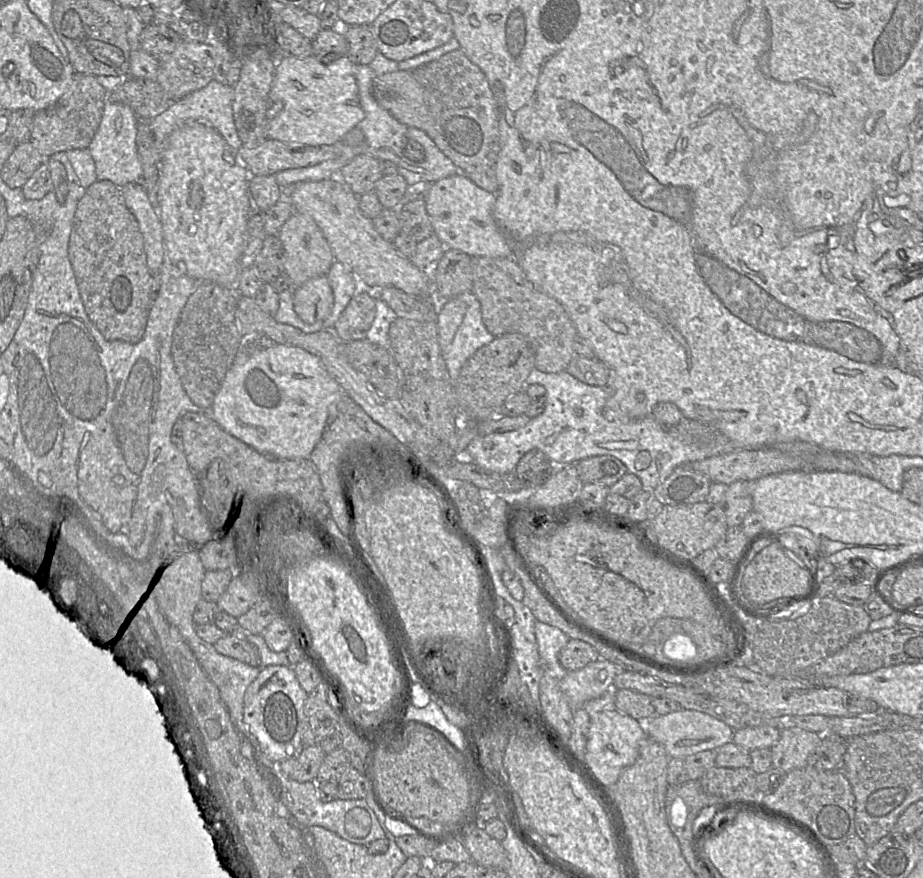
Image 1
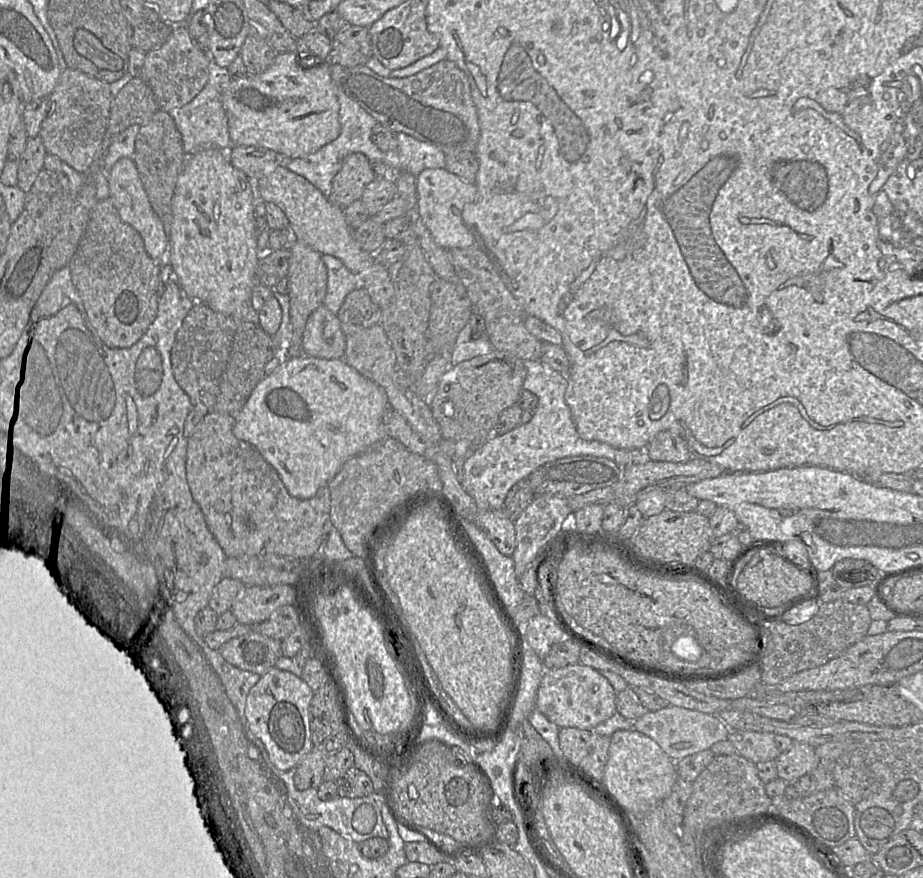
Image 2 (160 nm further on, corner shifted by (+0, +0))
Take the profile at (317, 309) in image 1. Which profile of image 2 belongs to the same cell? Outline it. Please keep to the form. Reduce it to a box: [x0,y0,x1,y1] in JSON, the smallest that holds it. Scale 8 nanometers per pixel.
[302,304,346,359]

